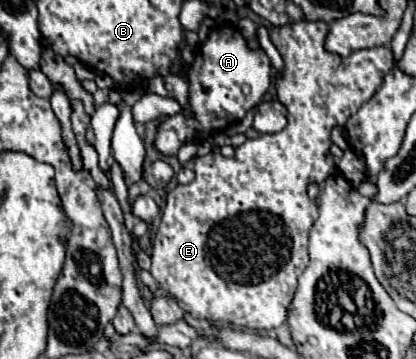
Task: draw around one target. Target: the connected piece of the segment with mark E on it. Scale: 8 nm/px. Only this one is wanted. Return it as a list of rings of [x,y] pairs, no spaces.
[[[296,21],[296,23],[288,23],[284,27],[274,27],[270,33],[270,41],[276,45],[276,49],[280,51],[284,65],[286,65],[286,73],[276,77],[276,89],[278,89],[278,101],[282,105],[286,105],[288,109],[288,125],[274,135],[260,135],[256,139],[248,139],[244,145],[240,145],[234,153],[234,157],[222,157],[220,153],[208,153],[204,157],[196,157],[194,159],[194,181],[188,185],[178,185],[174,191],[168,193],[166,199],[166,207],[162,211],[162,221],[154,239],[154,251],[152,251],[152,267],[150,273],[152,277],[160,283],[160,287],[164,291],[168,291],[168,295],[172,295],[174,299],[182,301],[186,305],[186,309],[190,311],[192,317],[200,319],[200,321],[214,321],[214,323],[232,323],[236,327],[248,327],[248,329],[276,329],[286,321],[286,307],[292,301],[292,295],[296,291],[298,285],[298,277],[300,273],[308,267],[308,231],[312,227],[312,223],[318,219],[318,205],[316,201],[312,201],[306,193],[310,183],[322,183],[330,171],[334,169],[334,157],[330,155],[330,131],[336,125],[346,125],[346,119],[350,115],[354,115],[354,111],[358,111],[358,107],[362,107],[362,103],[366,103],[374,91],[380,87],[382,77],[386,75],[386,71],[390,71],[394,67],[394,57],[392,51],[386,47],[374,47],[374,49],[364,49],[364,51],[352,51],[348,57],[340,57],[334,53],[328,53],[324,49],[324,39],[328,33],[328,25],[318,21],[318,23],[310,23],[310,21]]]

